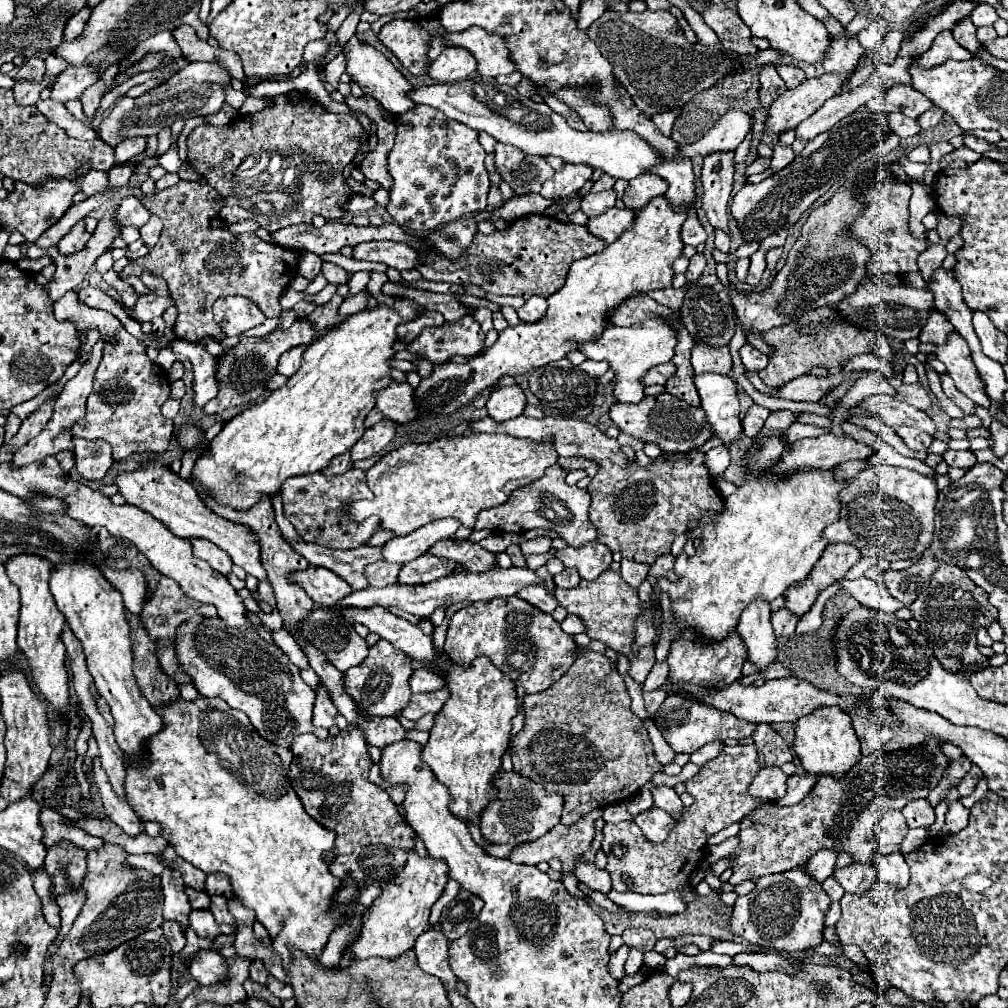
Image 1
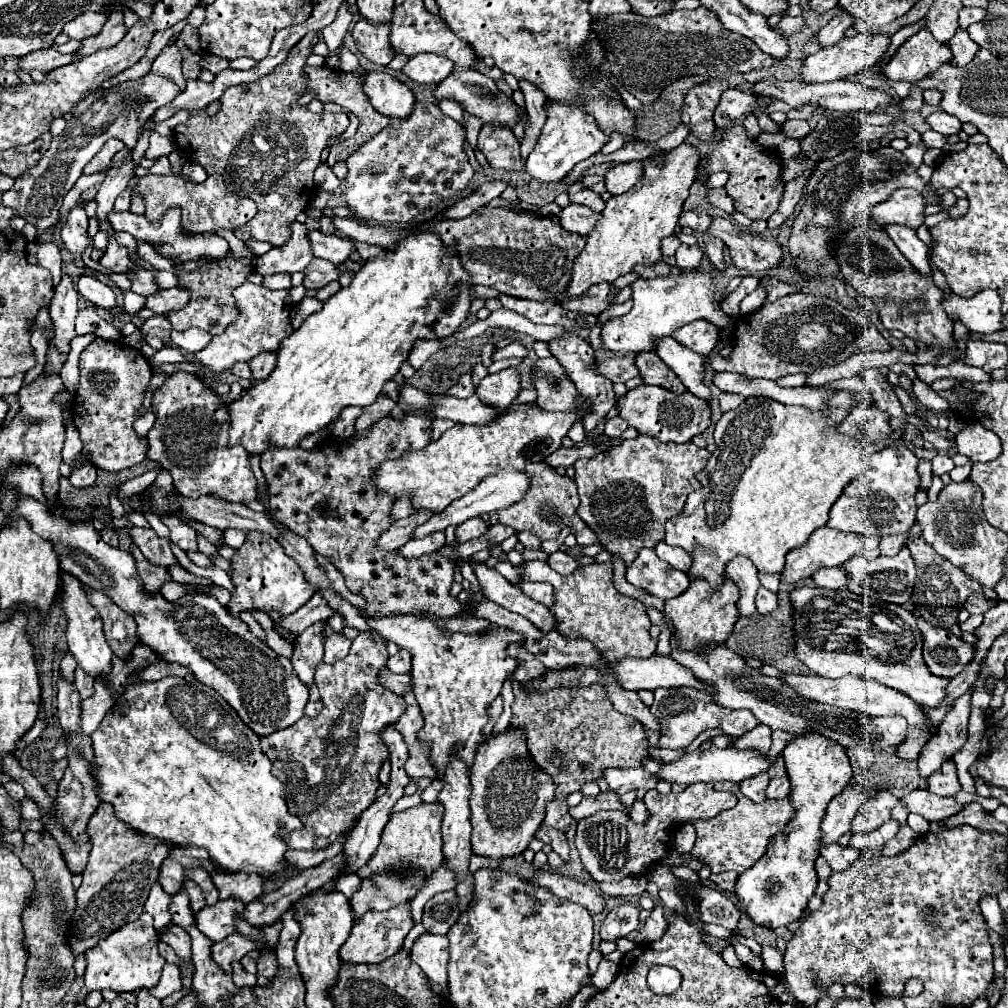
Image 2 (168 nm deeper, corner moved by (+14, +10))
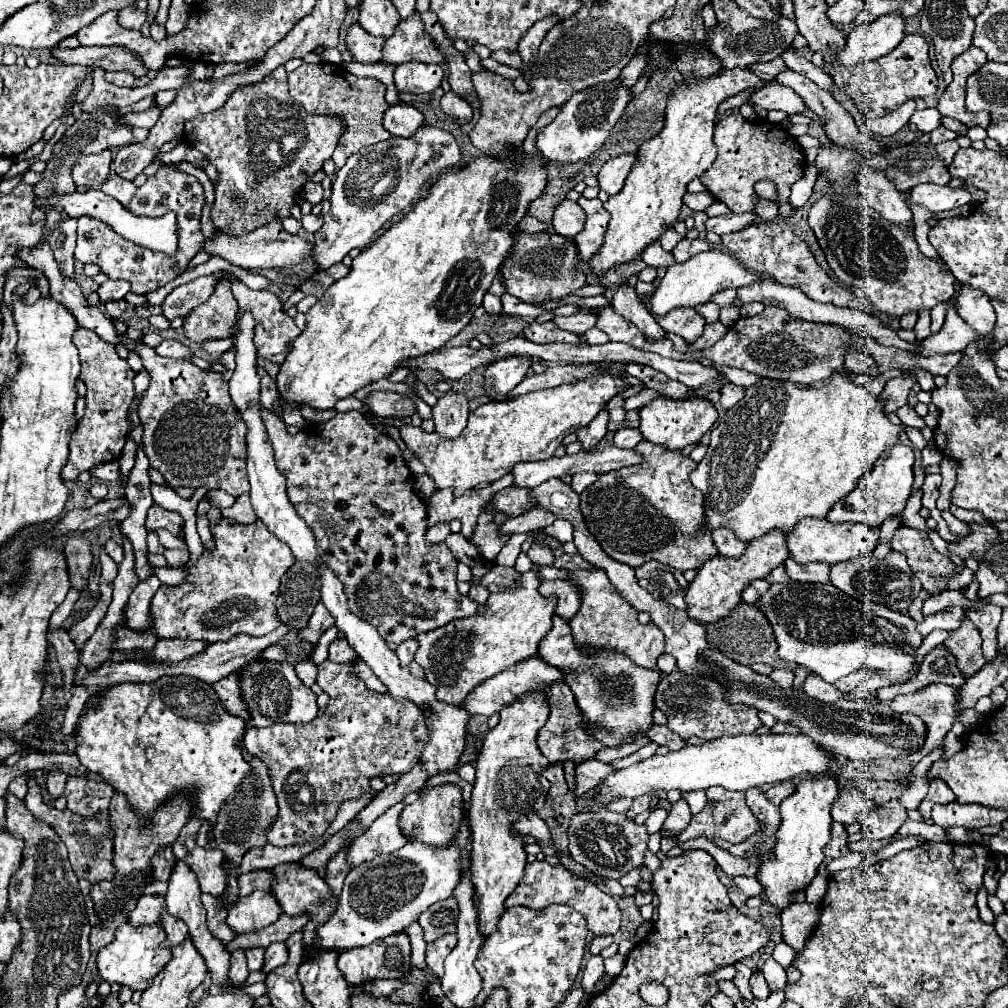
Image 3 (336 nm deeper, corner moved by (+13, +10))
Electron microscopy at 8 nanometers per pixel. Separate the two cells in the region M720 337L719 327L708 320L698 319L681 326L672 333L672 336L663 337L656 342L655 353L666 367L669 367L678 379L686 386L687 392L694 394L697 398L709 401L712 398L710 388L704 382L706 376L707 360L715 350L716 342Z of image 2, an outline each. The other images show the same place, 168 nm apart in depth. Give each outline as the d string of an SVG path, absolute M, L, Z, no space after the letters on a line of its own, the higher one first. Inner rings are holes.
M698 319L681 326L672 333L671 337L692 352L710 358L711 353L715 350L720 332L719 327L715 327L708 320Z
M671 336L663 337L656 342L655 353L666 367L669 367L678 379L686 386L687 392L697 398L709 401L712 398L710 388L704 382L707 360L692 350L678 344Z

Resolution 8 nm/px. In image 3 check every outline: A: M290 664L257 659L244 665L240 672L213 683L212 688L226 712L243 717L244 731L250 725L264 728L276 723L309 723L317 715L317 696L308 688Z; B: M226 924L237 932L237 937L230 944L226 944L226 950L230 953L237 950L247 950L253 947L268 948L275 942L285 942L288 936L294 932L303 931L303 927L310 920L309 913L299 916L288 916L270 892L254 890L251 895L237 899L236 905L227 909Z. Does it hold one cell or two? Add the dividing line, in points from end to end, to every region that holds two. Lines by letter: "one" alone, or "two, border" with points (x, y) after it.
A: two, border (239, 672), (239, 690), (246, 704), (250, 724)
B: two, border (282, 912), (272, 923), (261, 929), (254, 929), (237, 935)

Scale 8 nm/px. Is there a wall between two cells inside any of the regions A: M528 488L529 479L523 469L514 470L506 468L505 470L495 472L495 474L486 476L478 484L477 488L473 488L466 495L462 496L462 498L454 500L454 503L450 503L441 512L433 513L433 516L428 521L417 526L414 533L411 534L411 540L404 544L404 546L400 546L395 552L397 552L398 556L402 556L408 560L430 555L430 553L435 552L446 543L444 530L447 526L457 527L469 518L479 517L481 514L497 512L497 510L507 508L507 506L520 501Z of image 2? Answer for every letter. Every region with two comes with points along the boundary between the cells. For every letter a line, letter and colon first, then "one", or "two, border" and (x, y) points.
A: two, border (443, 531), (431, 531), (422, 537), (411, 539)

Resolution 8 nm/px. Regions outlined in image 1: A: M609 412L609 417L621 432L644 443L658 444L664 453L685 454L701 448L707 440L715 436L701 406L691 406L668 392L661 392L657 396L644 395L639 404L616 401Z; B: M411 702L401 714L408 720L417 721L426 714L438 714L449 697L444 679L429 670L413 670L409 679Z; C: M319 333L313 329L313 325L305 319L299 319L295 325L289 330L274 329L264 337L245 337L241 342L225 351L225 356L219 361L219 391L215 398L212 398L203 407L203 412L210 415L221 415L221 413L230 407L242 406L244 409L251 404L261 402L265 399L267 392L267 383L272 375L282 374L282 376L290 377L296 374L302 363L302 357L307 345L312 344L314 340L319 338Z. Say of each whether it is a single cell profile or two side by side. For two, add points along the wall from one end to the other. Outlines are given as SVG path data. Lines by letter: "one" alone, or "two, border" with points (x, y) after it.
A: one
B: two, border (444, 687), (442, 686), (432, 691), (412, 693)
C: two, border (306, 345), (301, 343), (290, 347), (278, 359), (275, 367), (277, 372)

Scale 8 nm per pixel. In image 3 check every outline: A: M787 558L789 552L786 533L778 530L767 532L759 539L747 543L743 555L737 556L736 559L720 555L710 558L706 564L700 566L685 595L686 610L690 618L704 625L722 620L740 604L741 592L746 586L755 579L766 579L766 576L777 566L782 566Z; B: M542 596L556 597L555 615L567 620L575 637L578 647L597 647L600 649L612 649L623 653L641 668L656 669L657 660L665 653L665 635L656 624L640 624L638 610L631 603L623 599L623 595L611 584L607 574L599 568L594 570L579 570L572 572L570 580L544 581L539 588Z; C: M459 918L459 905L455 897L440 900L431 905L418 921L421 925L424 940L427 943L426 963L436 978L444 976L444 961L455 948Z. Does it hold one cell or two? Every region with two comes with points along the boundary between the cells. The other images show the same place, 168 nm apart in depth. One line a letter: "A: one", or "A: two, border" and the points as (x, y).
A: one
B: two, border (569, 581), (578, 589), (580, 600), (579, 608), (567, 620)
C: two, border (455, 933), (445, 934), (428, 943)

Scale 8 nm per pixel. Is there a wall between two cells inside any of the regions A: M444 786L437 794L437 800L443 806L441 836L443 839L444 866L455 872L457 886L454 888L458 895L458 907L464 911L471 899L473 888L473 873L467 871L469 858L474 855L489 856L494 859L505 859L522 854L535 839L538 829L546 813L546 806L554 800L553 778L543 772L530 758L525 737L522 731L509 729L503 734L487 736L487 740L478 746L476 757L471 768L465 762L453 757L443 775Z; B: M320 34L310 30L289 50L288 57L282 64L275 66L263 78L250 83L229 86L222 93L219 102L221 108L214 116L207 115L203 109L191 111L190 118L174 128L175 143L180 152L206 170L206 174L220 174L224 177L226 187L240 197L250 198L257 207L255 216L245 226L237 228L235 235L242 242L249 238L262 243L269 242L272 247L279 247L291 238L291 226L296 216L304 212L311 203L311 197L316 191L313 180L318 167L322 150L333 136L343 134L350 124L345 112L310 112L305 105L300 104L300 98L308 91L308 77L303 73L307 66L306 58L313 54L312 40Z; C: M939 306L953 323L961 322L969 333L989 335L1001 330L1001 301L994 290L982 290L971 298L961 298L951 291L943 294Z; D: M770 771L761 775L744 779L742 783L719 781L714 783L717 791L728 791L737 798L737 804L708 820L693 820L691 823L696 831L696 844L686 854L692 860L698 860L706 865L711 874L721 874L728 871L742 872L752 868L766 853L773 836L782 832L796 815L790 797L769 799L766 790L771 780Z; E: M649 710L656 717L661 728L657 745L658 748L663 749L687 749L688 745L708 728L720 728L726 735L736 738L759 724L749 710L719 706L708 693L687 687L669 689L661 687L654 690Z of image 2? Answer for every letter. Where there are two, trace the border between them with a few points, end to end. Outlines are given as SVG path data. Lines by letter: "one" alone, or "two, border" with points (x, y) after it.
A: two, border (469, 769), (470, 847), (473, 852)
B: one
C: one
D: two, border (739, 783), (739, 790), (754, 801), (761, 801), (766, 797)
E: one

